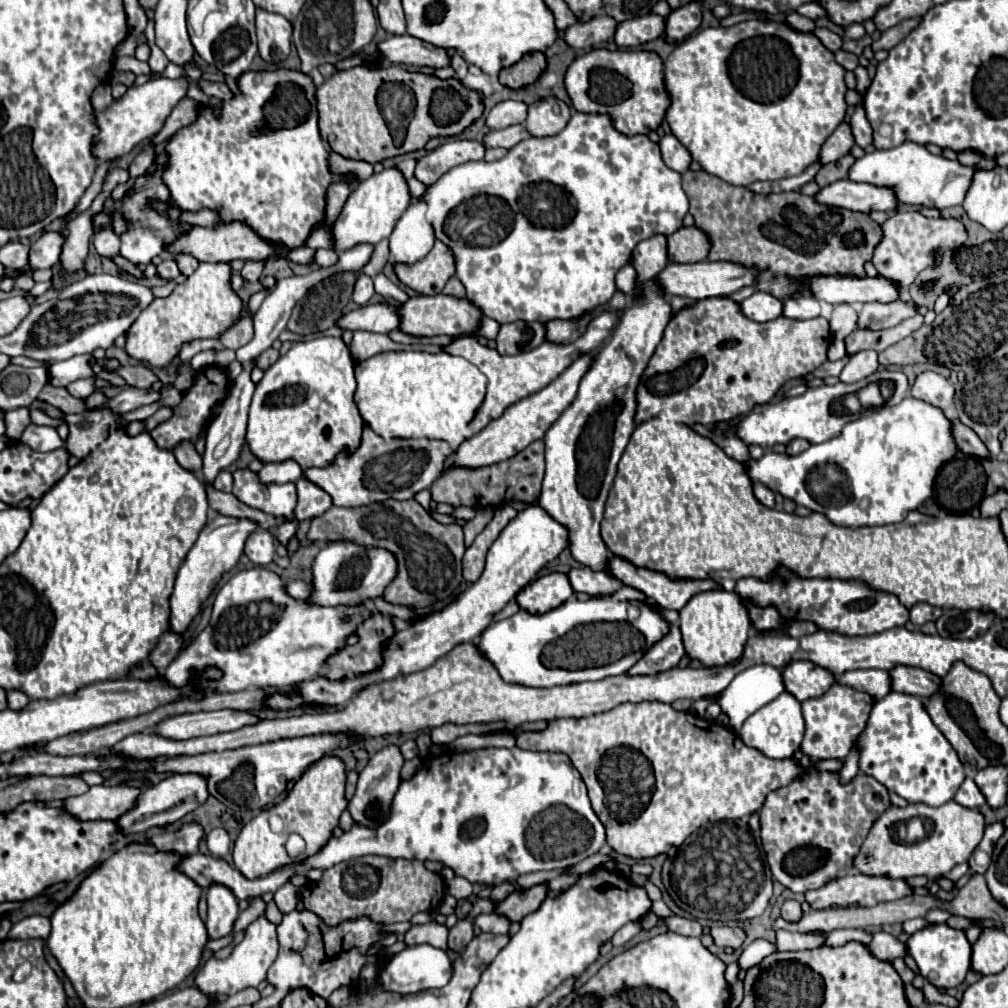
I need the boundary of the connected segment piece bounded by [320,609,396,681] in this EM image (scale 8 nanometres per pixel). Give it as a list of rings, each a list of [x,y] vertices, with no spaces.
[[[372,609],[370,617],[356,629],[358,641],[354,645],[344,645],[340,653],[328,657],[326,669],[320,675],[330,681],[340,681],[344,677],[360,677],[364,673],[372,673],[372,669],[380,669],[382,647],[392,633],[396,633],[394,617]]]

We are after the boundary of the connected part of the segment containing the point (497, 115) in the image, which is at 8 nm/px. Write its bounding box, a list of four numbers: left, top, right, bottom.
[486,101,528,129]

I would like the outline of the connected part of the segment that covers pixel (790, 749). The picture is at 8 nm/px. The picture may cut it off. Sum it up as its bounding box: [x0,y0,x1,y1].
[738,693,804,759]

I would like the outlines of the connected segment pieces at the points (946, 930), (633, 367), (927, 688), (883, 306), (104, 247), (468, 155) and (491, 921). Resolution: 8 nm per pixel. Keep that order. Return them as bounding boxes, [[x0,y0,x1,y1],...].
[[906,923,972,989],[536,235,670,575],[888,665,940,697],[858,301,918,329],[92,227,120,257],[414,141,484,185],[474,913,510,935]]

